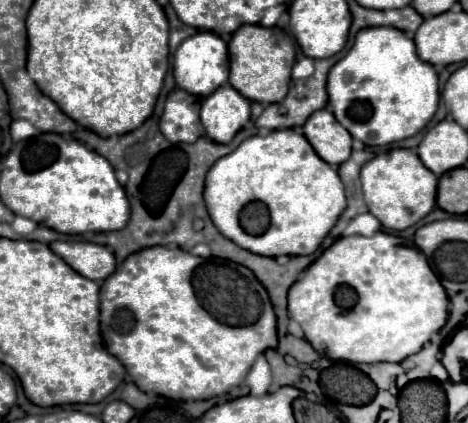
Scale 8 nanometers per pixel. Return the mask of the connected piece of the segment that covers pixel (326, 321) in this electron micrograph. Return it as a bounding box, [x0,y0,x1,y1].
[287,232,449,362]

